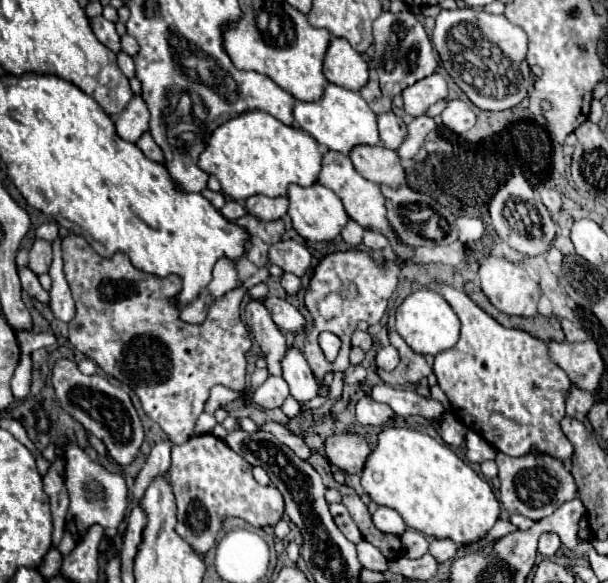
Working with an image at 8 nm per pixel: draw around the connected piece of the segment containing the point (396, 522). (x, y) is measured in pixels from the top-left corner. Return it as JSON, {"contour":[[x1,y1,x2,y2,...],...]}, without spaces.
{"contour":[[378,507,378,511,372,515,374,525,382,533,392,533,392,535,402,535,406,531,404,519,390,507]]}

